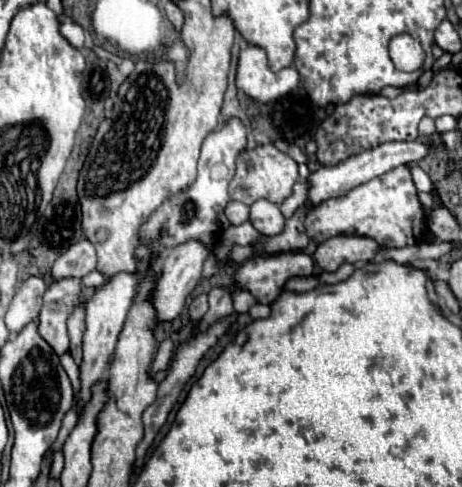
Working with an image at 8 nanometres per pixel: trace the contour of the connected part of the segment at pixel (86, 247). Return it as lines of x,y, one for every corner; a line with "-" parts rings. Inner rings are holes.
83,237
55,261
51,275
53,275
53,279
61,279
61,277
79,277
81,279
87,273
91,273
95,269
95,265
97,265
95,245
91,245
91,241
87,241
87,237

